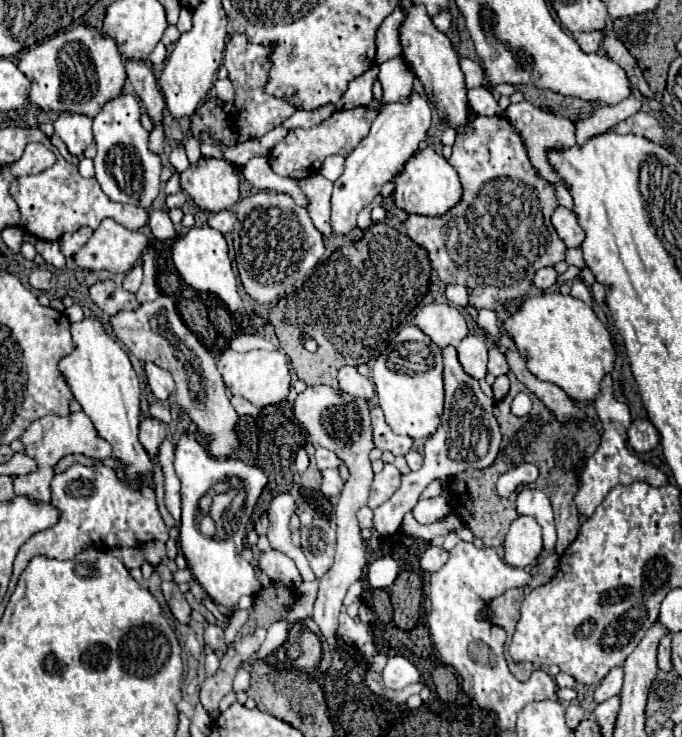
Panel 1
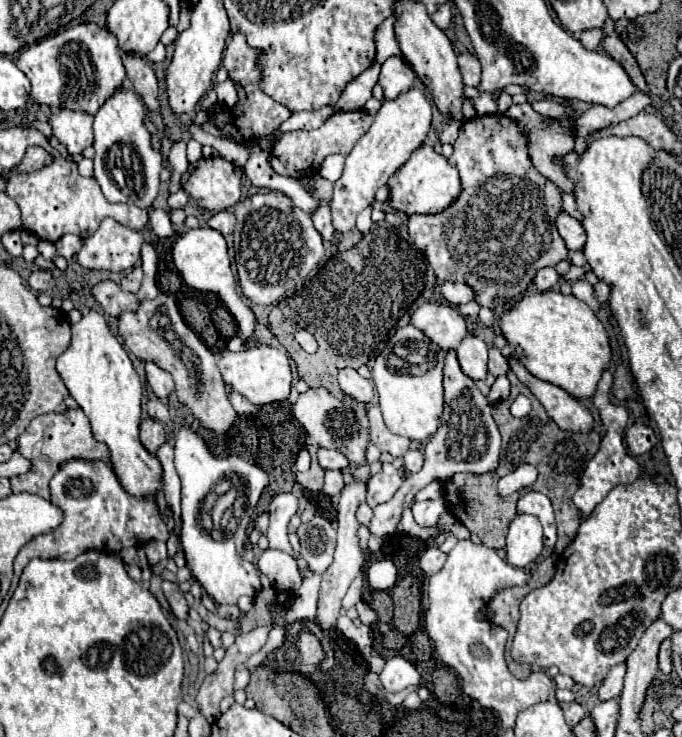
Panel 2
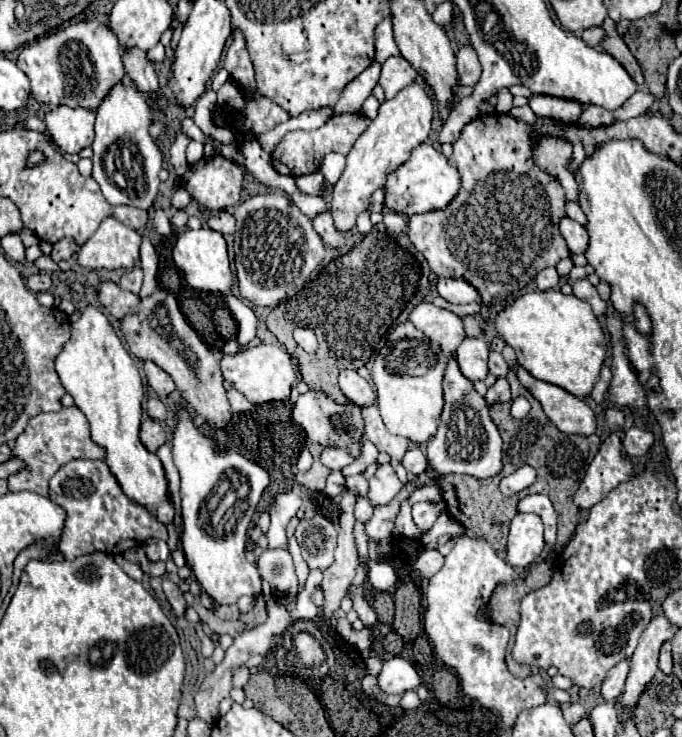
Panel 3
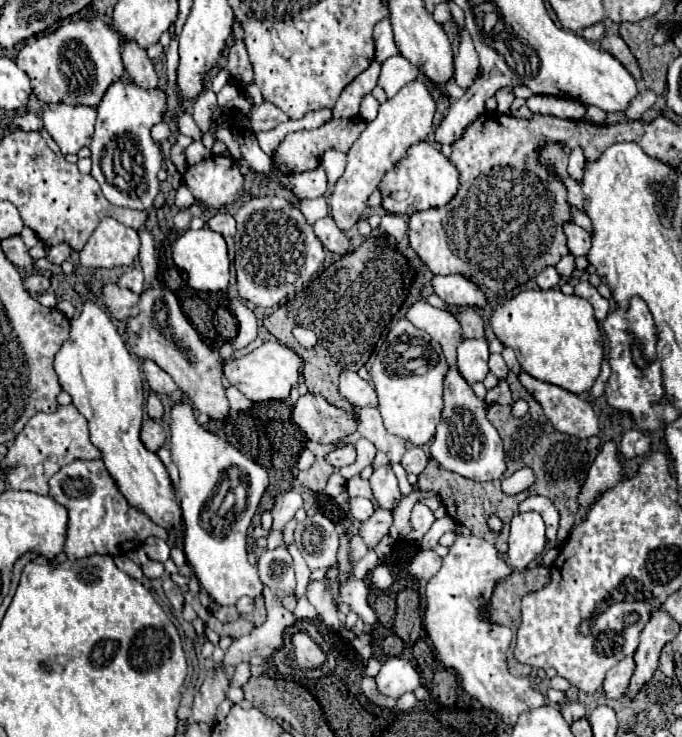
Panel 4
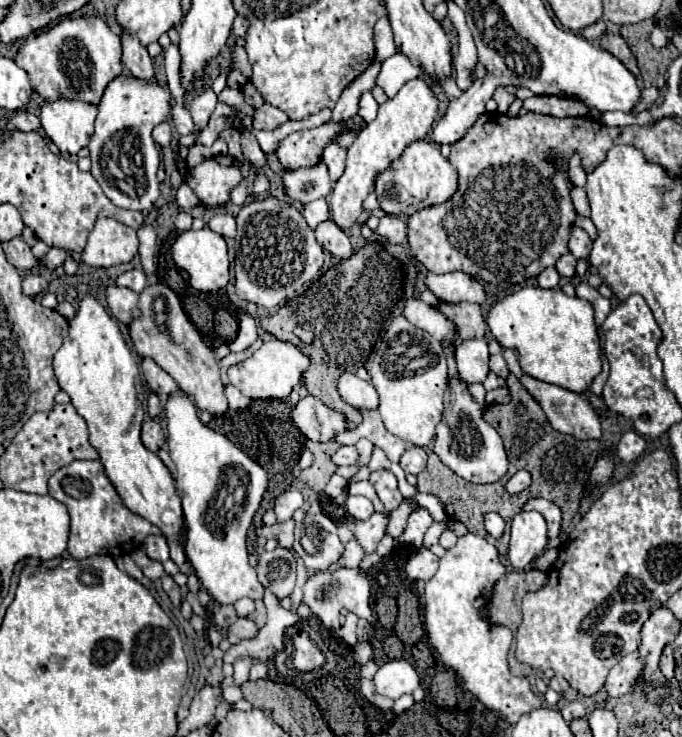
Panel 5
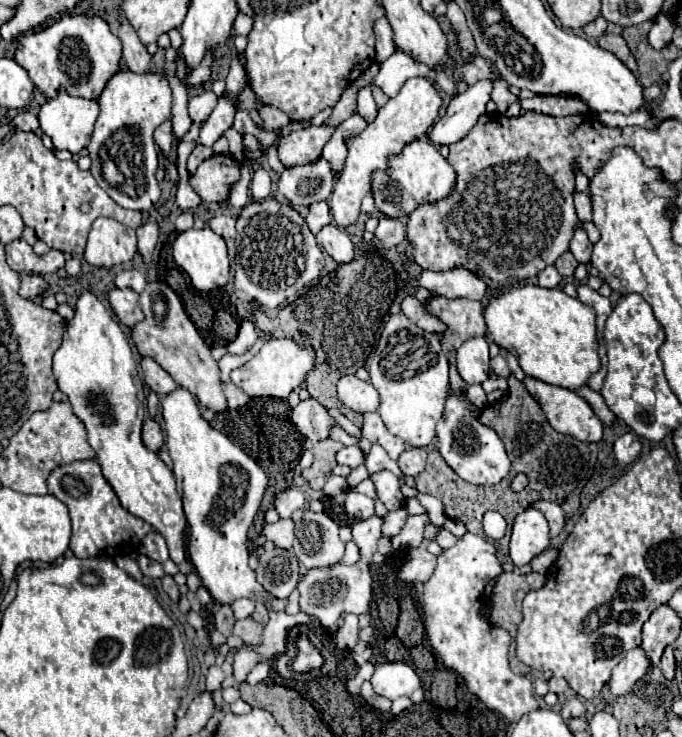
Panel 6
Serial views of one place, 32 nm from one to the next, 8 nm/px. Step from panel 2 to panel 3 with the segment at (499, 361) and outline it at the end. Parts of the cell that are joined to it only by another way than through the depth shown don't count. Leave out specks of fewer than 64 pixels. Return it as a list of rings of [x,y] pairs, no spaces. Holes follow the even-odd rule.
[[[490,352],[490,360],[488,360],[488,368],[496,378],[504,378],[508,374],[508,364],[504,362],[500,352]]]

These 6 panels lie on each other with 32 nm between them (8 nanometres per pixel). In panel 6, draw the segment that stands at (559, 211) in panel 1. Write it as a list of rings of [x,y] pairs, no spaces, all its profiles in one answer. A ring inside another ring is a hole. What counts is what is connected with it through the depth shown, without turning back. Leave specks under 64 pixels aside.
[[[578,228],[574,232],[574,238],[570,242],[570,252],[574,254],[574,258],[580,264],[590,264],[590,258],[592,258],[592,242],[588,240],[588,236],[586,236],[586,232],[582,228]]]

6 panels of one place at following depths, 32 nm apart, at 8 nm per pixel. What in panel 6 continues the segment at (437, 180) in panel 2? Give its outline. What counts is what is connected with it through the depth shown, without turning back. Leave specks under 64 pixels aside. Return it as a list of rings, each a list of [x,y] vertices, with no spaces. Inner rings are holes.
[[[424,138],[406,144],[398,156],[392,156],[388,160],[388,164],[388,172],[372,172],[370,180],[376,210],[388,218],[410,216],[420,204],[438,202],[446,198],[456,182],[454,168],[446,162],[446,158],[442,158],[438,148]]]

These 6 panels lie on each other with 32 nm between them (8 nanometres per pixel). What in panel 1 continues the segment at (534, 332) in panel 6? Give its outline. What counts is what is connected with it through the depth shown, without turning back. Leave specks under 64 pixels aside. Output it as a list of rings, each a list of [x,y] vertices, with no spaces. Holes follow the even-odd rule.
[[[560,292],[528,296],[518,310],[502,322],[502,328],[526,360],[526,368],[536,378],[560,386],[576,402],[594,400],[604,374],[612,370],[614,346],[606,326],[588,304],[574,296]]]

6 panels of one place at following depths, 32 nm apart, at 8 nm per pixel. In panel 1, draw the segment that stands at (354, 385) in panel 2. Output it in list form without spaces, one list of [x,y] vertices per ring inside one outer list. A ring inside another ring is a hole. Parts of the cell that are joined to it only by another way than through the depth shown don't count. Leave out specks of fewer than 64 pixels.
[[[352,366],[340,368],[338,382],[340,382],[340,390],[350,394],[350,396],[364,398],[364,400],[372,400],[374,398],[374,384],[372,384],[372,380],[360,376],[358,370],[352,368]]]

